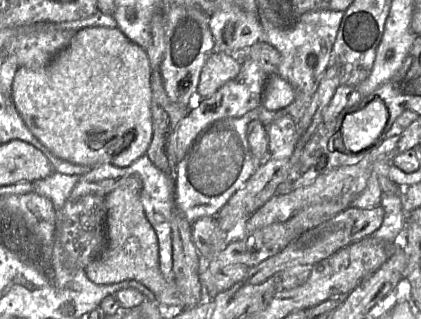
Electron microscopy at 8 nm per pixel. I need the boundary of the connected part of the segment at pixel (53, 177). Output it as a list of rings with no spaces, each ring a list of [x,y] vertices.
[[[55,171],[50,176],[33,181],[33,192],[48,198],[58,212],[65,205],[79,180],[79,175],[67,175]]]

